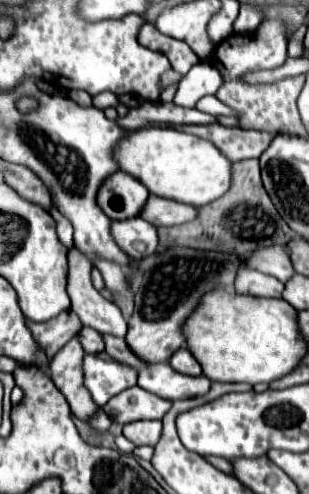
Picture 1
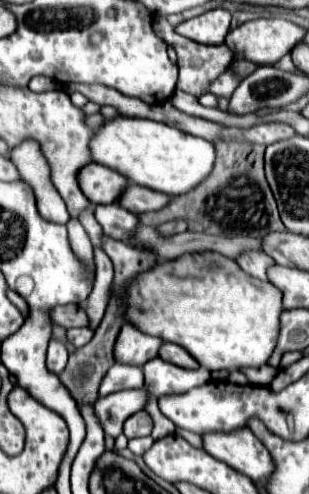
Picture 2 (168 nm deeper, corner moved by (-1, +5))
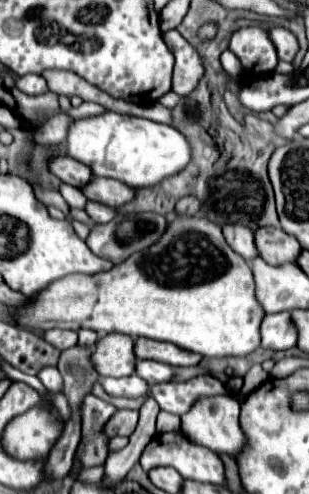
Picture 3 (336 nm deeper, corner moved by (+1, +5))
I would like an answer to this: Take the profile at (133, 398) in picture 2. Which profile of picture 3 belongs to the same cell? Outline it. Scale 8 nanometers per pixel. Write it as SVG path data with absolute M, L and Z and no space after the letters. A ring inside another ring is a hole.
M89 394L87 398L83 398L83 438L77 450L77 458L81 460L83 466L103 466L105 458L107 458L107 436L103 434L103 426L107 424L107 420L115 414L115 406Z

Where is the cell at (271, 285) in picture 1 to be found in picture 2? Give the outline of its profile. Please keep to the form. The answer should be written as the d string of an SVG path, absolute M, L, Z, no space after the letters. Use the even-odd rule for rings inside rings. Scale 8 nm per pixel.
M249 252L249 254L241 254L241 258L237 258L237 264L253 278L259 278L259 280L267 280L267 268L273 266L273 258L263 254L263 252Z

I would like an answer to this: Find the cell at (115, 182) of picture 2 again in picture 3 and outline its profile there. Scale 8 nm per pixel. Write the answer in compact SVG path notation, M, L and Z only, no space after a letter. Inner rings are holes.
M53 156L53 158L49 160L49 170L51 170L61 182L71 184L71 186L75 186L75 188L81 188L83 184L87 184L87 182L91 180L91 176L93 176L91 170L89 170L85 164L73 160L73 158L69 158L69 156Z

